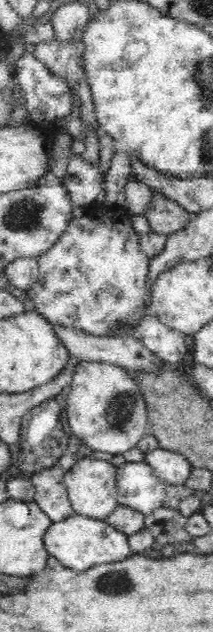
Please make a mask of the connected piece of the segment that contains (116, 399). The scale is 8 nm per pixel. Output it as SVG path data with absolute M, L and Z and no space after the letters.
M79 361L66 397L66 418L72 434L92 451L122 455L137 447L148 432L148 403L140 383L125 368L109 362Z

